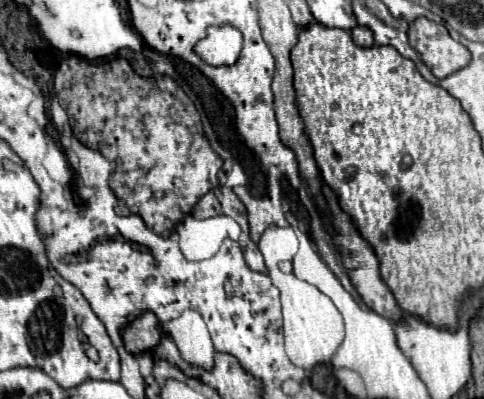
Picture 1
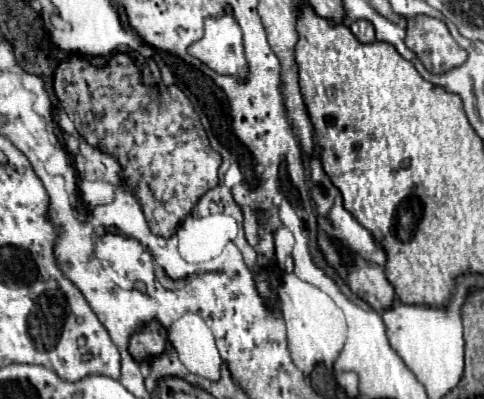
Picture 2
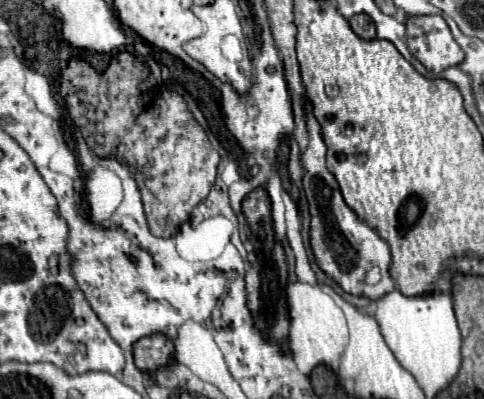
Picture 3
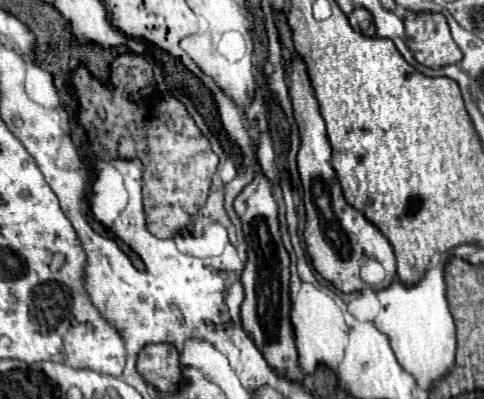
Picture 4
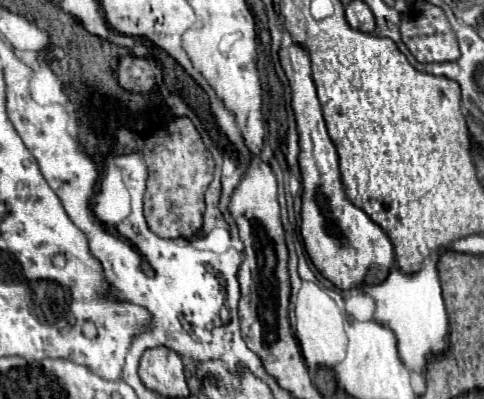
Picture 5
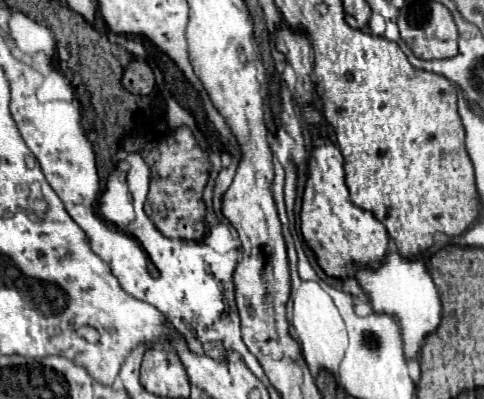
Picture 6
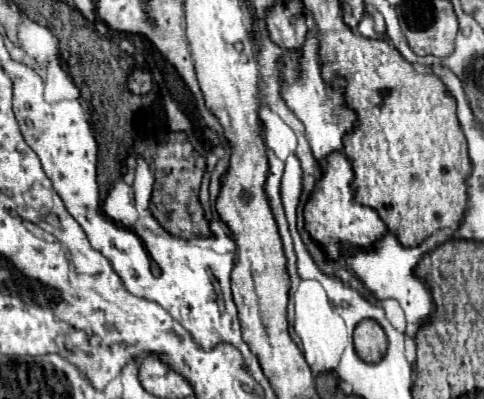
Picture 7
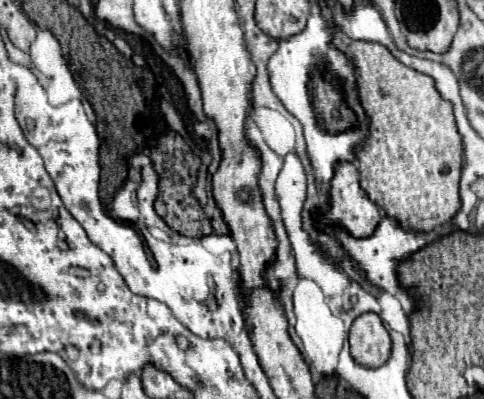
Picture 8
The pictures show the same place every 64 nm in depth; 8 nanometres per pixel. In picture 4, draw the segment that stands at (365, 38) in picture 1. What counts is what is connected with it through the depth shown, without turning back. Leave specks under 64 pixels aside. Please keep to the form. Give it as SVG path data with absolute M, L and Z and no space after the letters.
M364 8L354 10L354 12L348 16L348 20L350 20L350 26L352 26L356 32L360 32L360 34L364 34L364 36L376 36L374 20L372 20L372 16L370 16L368 10L364 10Z

